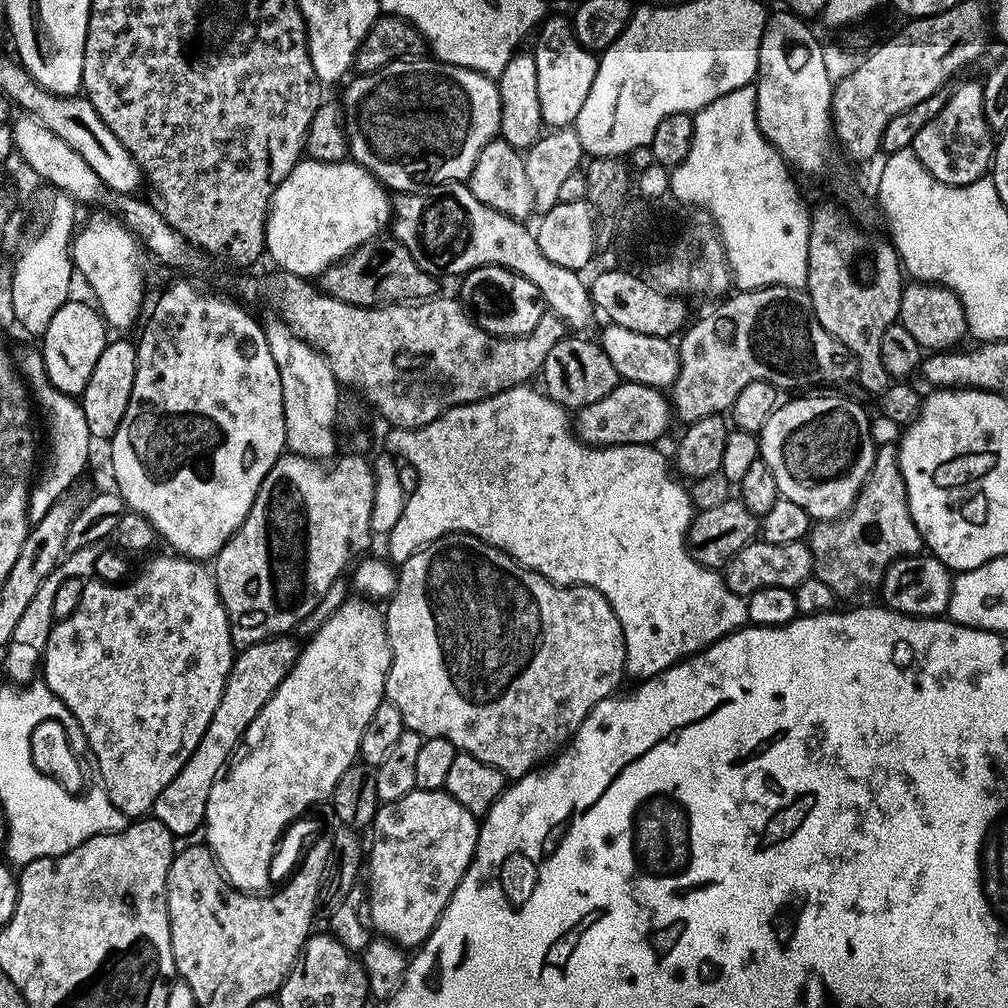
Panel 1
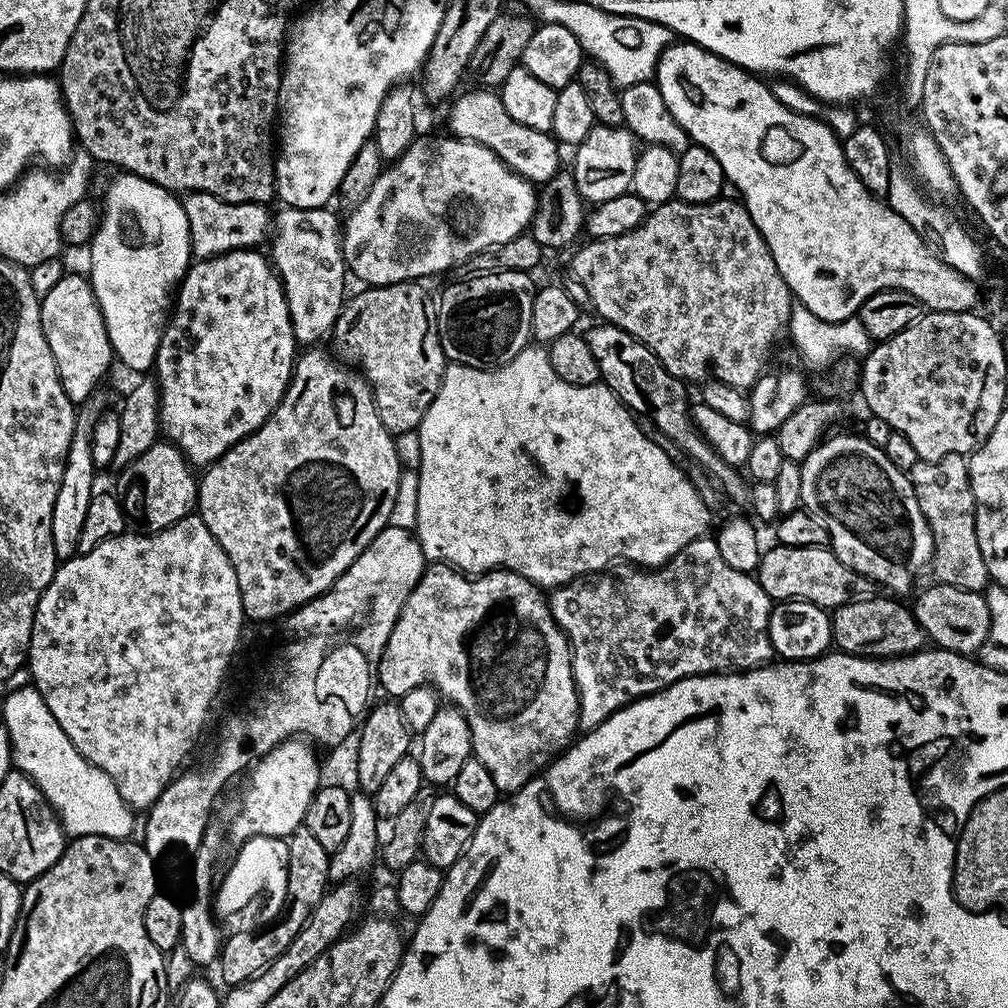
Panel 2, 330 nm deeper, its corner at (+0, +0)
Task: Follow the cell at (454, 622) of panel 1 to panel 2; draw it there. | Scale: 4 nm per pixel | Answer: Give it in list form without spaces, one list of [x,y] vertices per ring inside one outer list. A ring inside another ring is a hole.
[[[429,563],[424,569],[418,586],[414,586],[410,598],[406,598],[406,602],[394,622],[394,630],[390,630],[390,638],[386,642],[384,653],[380,659],[378,684],[379,687],[381,684],[392,695],[389,696],[392,698],[405,696],[410,690],[425,687],[427,684],[435,688],[451,707],[456,708],[466,718],[466,722],[470,726],[472,755],[478,757],[482,766],[486,766],[486,770],[490,770],[490,774],[494,778],[494,786],[498,786],[501,794],[517,792],[522,786],[537,779],[548,765],[573,743],[580,728],[580,703],[572,673],[572,648],[568,645],[568,638],[554,622],[548,609],[548,596],[542,591],[540,585],[530,582],[517,572],[493,570],[471,576],[453,568],[451,564]]]

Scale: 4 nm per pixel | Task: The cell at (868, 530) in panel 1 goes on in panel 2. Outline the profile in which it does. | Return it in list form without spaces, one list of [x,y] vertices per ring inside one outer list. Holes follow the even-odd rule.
[[[946,454],[946,458],[937,460],[917,460],[910,470],[910,479],[932,535],[931,579],[937,584],[983,593],[989,587],[990,577],[986,558],[982,558],[982,550],[978,550],[976,503],[968,460],[958,454]]]

